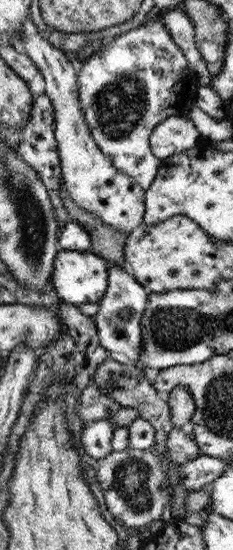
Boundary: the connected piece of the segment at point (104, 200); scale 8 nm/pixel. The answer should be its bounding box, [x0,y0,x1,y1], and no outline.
[19,25,145,234]

